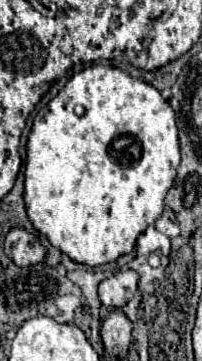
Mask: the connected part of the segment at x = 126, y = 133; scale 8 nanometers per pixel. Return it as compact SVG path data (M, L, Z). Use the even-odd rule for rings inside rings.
M92 65L78 75L74 75L62 91L47 104L47 109L43 109L36 116L30 131L30 139L26 145L26 158L24 160L26 179L24 179L24 203L26 203L26 213L30 223L34 225L36 231L46 235L52 247L60 249L64 255L68 255L74 263L98 267L116 261L118 257L130 253L136 245L138 235L152 225L164 209L164 197L168 189L172 187L176 179L176 169L180 163L180 151L178 151L178 127L176 127L176 117L168 101L162 99L160 91L154 89L150 83L144 83L140 79L130 77L126 71L120 71L116 67L104 67L104 65Z

